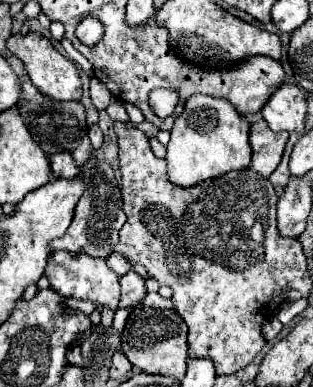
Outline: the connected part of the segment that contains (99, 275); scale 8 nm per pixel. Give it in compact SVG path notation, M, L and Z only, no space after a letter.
M53 251L47 259L45 277L51 283L51 289L65 297L75 297L83 301L93 301L97 305L109 305L117 309L119 303L119 277L107 267L105 259L91 257L87 253L67 253L67 251Z

